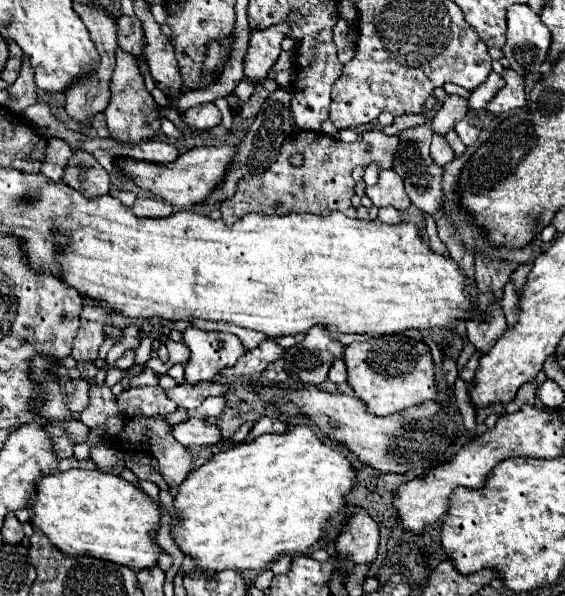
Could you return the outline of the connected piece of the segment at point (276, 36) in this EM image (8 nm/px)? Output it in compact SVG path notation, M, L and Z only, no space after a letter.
M276 23L276 27L266 27L264 31L254 31L250 35L248 53L244 57L244 77L256 85L264 77L268 77L268 71L274 65L274 59L270 53L282 51L280 43L288 33L288 23Z

